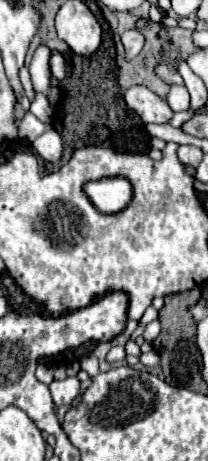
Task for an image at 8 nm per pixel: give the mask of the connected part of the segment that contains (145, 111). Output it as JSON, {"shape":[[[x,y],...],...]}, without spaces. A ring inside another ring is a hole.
{"shape":[[[134,85],[125,91],[124,100],[127,106],[141,117],[144,124],[168,123],[174,115],[167,101],[144,85]]]}

